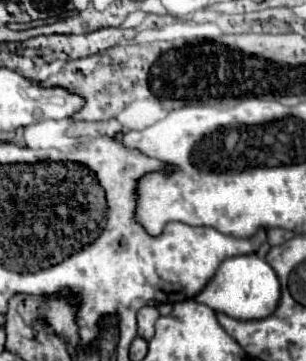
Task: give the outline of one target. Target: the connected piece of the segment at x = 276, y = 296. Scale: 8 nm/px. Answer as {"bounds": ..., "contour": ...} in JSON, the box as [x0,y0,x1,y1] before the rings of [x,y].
{"bounds":[196,254,280,320],"contour":[[[256,254],[226,258],[210,284],[196,296],[198,302],[210,306],[216,312],[224,312],[236,320],[260,320],[274,314],[280,302],[280,280],[272,266]]]}

